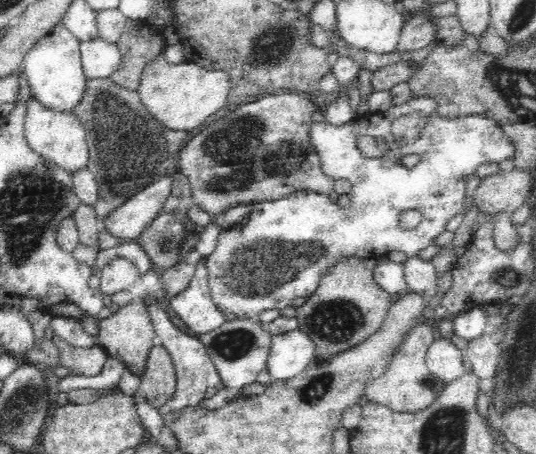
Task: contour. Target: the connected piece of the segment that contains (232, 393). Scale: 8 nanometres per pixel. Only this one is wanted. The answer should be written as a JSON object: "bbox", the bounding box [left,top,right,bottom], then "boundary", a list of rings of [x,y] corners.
{"bbox":[197,319,272,409],"boundary":[[[251,319],[232,320],[222,324],[219,328],[197,337],[204,346],[206,353],[216,370],[225,388],[218,390],[215,396],[209,400],[202,400],[199,405],[202,408],[218,409],[236,398],[237,392],[246,384],[254,382],[263,370],[267,369],[267,358],[270,355],[272,335],[265,330],[265,326]]]}

